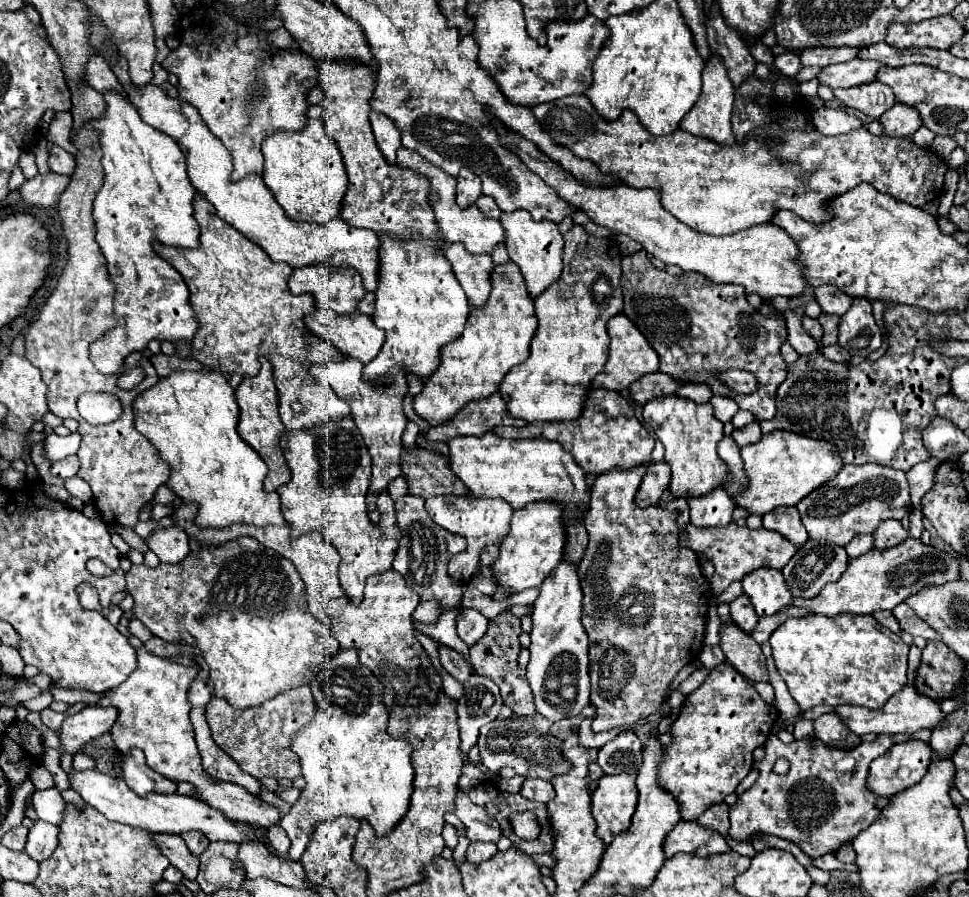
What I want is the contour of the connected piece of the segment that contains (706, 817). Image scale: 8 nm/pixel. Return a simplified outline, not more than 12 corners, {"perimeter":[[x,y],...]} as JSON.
{"perimeter":[[711,806],[697,822],[727,836],[729,806]]}

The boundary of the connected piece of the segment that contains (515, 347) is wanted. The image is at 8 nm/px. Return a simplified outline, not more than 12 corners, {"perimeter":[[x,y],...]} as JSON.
{"perimeter":[[517,264],[413,400],[431,426],[495,394],[537,330]]}

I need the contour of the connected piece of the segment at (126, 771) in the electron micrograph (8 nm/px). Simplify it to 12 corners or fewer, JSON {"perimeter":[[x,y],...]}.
{"perimeter":[[133,750],[123,760],[123,780],[137,796],[173,794],[177,784],[145,764]]}

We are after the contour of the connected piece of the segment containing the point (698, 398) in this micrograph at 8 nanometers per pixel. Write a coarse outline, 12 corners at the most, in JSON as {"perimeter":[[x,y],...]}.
{"perimeter":[[687,383],[676,395],[705,403],[713,396],[706,384]]}

